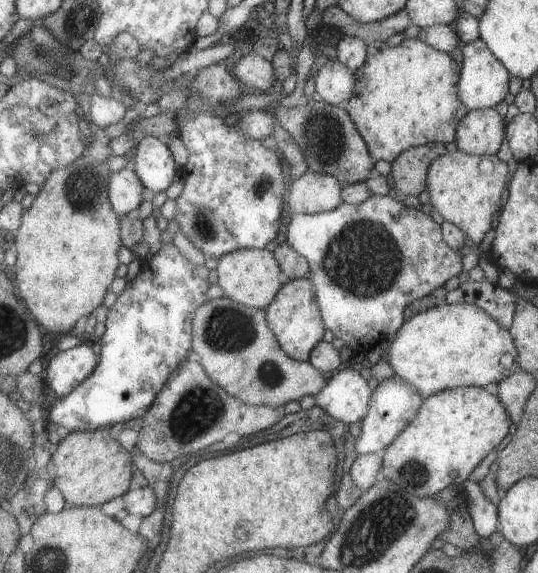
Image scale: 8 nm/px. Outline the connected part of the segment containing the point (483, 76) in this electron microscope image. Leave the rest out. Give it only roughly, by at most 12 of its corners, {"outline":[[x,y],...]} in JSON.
{"outline":[[476,39],[462,53],[456,95],[467,110],[495,108],[509,74]]}

